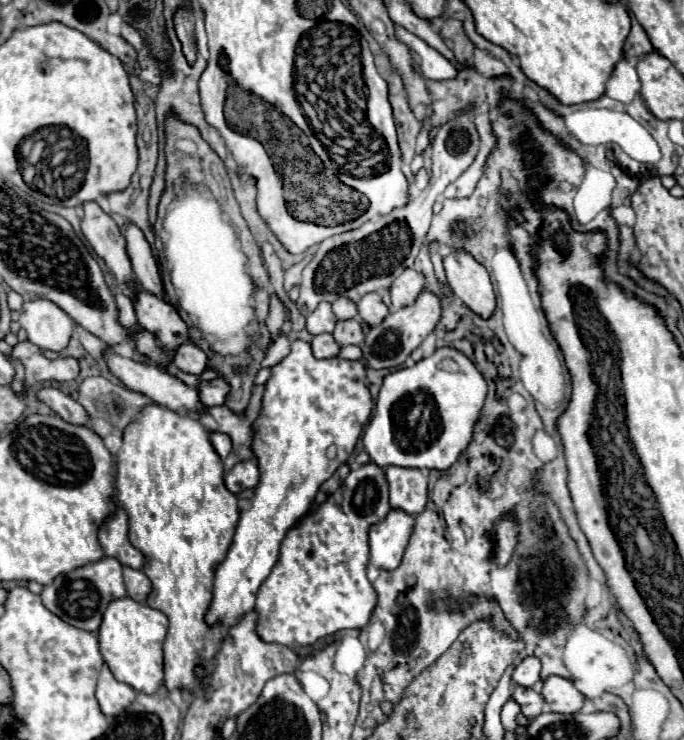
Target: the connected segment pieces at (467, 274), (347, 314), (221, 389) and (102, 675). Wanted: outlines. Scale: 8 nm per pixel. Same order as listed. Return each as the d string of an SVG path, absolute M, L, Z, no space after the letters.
M453 250L443 258L447 284L475 314L489 318L495 310L495 292L485 266L467 250Z
M341 296L339 300L333 302L333 312L339 320L349 320L357 316L357 304L353 300L347 300L345 296Z
M219 378L219 380L211 380L211 382L203 382L199 386L199 398L205 406L221 406L225 404L225 398L229 394L229 384Z
M103 664L99 672L99 684L97 684L97 700L105 716L119 716L125 712L125 708L135 700L137 692L129 686L119 682L107 664Z

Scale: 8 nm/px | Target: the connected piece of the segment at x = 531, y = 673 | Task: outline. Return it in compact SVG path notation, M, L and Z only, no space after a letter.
M527 656L525 660L521 660L521 664L515 666L513 682L525 688L531 688L539 682L539 670L541 670L541 662L535 656Z

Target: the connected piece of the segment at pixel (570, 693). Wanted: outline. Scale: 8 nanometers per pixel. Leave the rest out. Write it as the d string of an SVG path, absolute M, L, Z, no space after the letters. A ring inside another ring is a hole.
M549 676L547 680L543 680L541 694L547 708L559 714L575 714L585 702L585 696L573 686L573 682L561 676Z

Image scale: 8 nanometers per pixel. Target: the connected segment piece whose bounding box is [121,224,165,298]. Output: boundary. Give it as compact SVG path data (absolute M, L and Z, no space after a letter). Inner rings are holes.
M123 224L121 230L125 232L125 238L127 238L127 252L129 252L137 282L141 284L143 290L163 298L165 288L163 288L163 282L161 282L161 274L159 274L157 262L151 254L151 246L147 244L143 232L133 224Z

